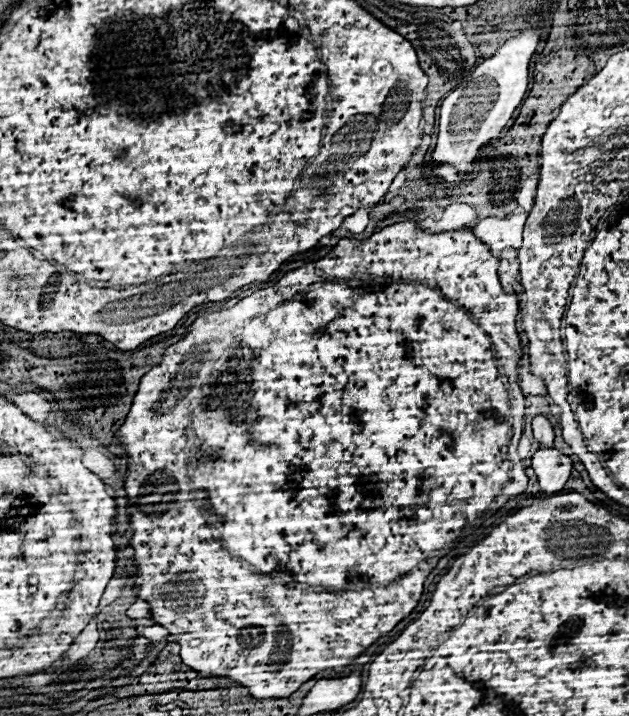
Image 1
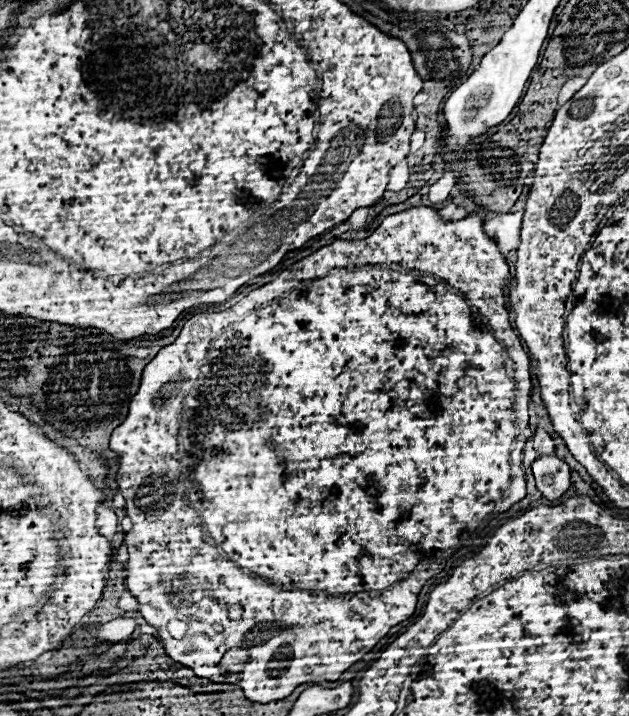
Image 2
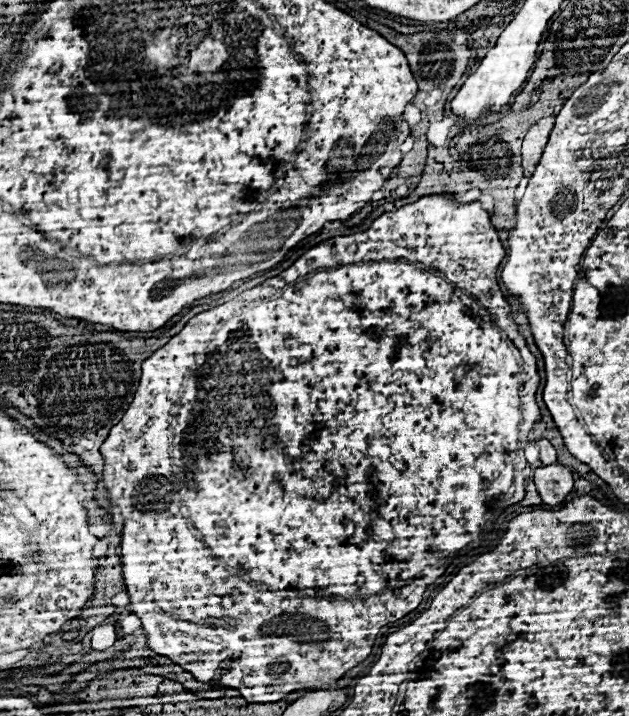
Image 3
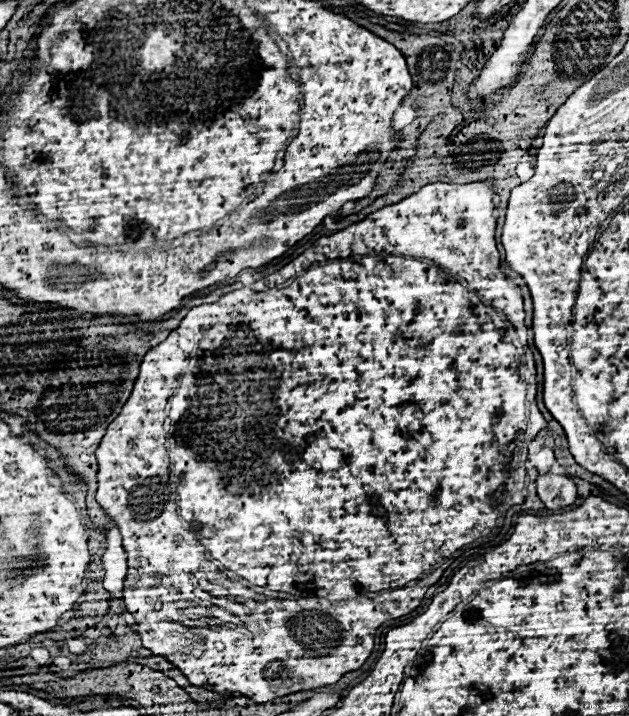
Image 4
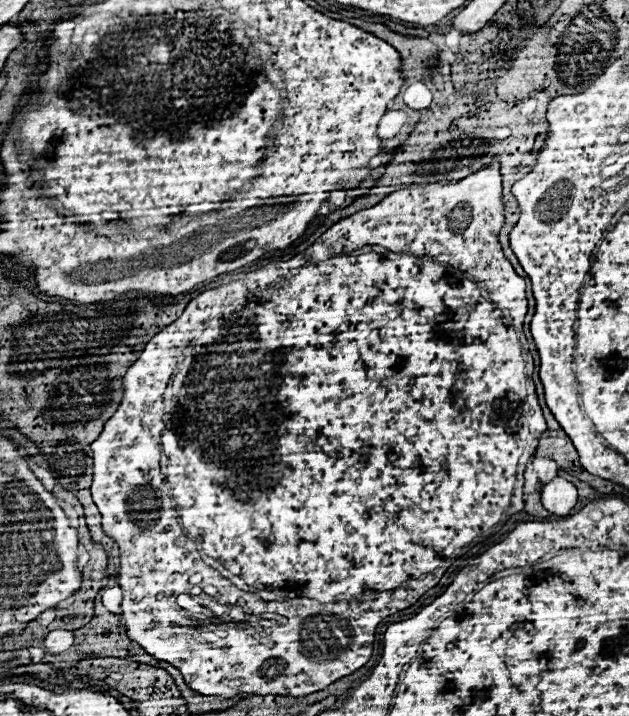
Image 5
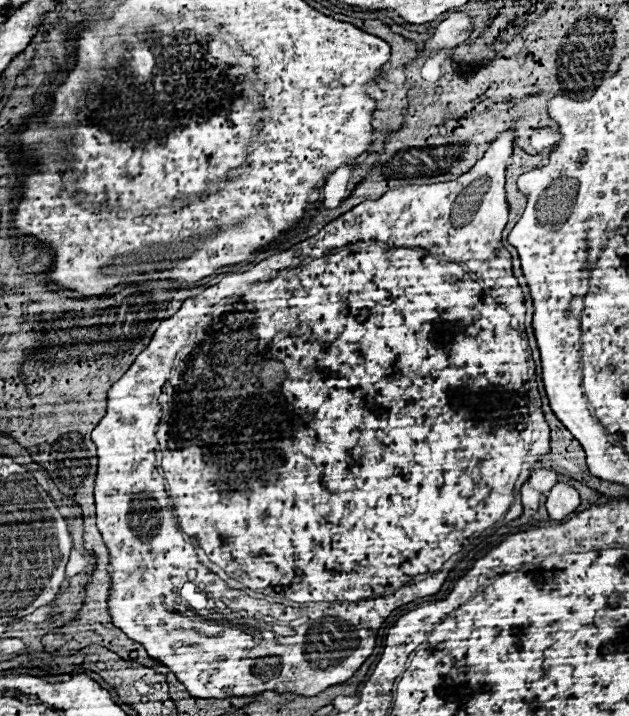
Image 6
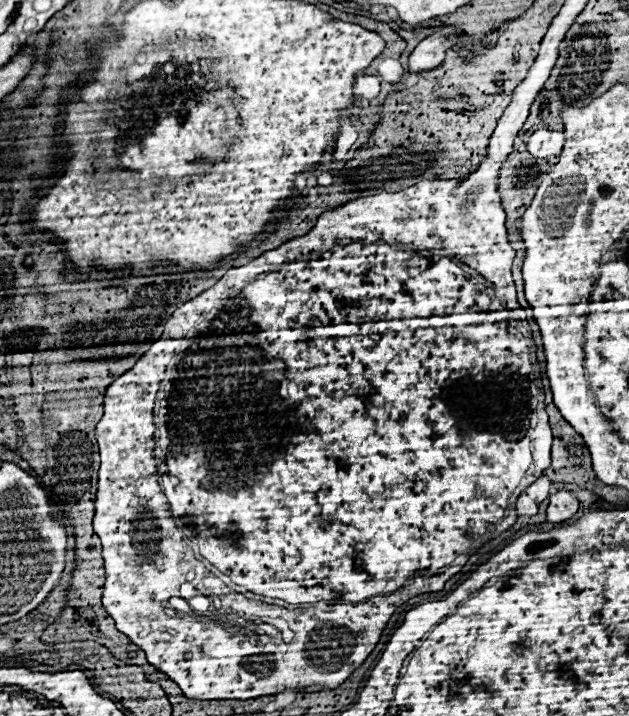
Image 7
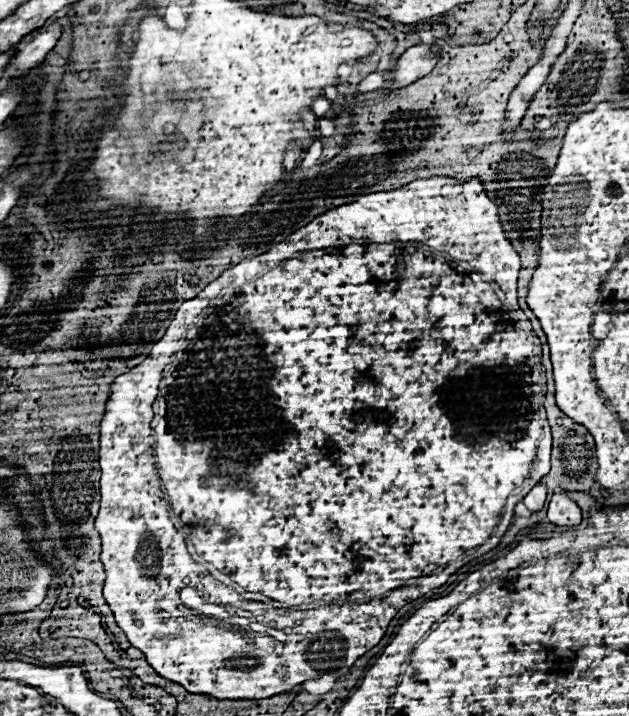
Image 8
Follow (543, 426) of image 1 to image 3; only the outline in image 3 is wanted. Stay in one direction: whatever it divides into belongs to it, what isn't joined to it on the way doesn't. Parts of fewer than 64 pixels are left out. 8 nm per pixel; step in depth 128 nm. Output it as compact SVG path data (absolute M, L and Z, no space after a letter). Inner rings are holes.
M538 440L538 446L540 446L542 464L552 464L557 461L557 451L548 440Z

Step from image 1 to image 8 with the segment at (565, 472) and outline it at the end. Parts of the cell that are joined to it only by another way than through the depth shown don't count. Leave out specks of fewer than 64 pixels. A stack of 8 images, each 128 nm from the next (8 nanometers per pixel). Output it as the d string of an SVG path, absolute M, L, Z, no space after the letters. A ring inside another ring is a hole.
M554 494L548 506L548 520L556 526L578 526L582 522L582 512L574 500L564 494Z

